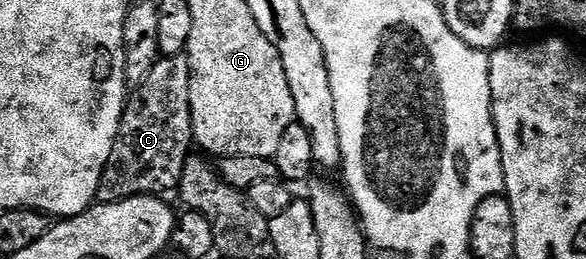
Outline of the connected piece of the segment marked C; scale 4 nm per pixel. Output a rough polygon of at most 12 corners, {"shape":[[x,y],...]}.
{"shape":[[167,55],[127,99],[98,202],[181,185],[190,65]]}

